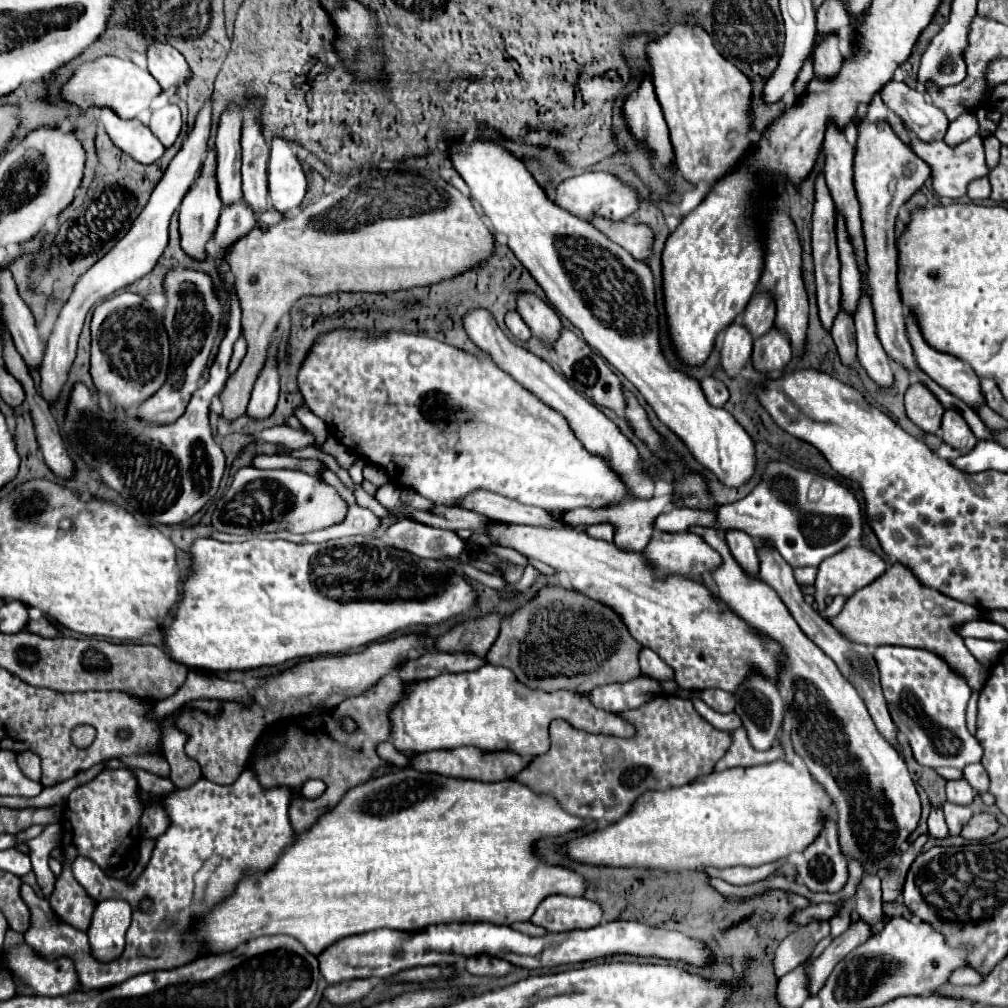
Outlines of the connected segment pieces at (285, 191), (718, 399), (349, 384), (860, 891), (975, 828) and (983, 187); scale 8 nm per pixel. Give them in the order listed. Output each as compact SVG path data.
M276 137L270 151L268 167L270 205L280 213L294 213L306 195L306 175L294 157L288 141Z
M704 377L700 381L700 385L702 385L702 391L712 407L724 407L730 393L722 381L718 381L716 377Z
M344 329L322 335L300 367L298 387L306 407L332 429L336 439L358 457L384 467L400 489L412 489L444 507L460 507L464 497L484 489L560 513L576 507L604 509L632 499L628 485L610 463L586 451L560 413L546 407L490 357L480 359L438 339L412 333L386 333L370 341L368 337Z
M864 875L856 887L856 911L862 919L874 925L876 933L882 929L882 893L880 893L880 877Z
M976 813L962 829L964 839L986 839L998 829L998 821L990 813Z
M988 177L978 179L978 181L974 181L974 183L968 187L968 197L970 197L972 201L988 199L988 195L990 195L990 183L988 183Z

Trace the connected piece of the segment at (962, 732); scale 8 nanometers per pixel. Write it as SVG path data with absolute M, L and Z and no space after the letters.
M884 645L876 647L874 659L880 669L880 681L884 689L884 697L888 701L888 709L892 721L896 723L898 731L908 737L908 743L914 751L914 759L924 767L956 767L964 769L968 763L978 763L982 759L982 747L974 739L974 735L966 729L966 703L972 695L968 681L958 675L942 657L926 649L912 649L912 647L894 647Z

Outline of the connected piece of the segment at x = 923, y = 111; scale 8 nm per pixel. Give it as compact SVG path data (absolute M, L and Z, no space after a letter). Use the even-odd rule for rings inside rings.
M892 79L880 89L880 97L920 141L930 143L944 139L950 121L926 99L926 95L910 89L904 81Z

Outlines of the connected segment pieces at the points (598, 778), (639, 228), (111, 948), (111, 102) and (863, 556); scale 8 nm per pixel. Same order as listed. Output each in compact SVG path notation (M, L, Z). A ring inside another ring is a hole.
M658 693L644 705L630 711L620 711L618 715L634 727L634 737L624 739L596 735L576 729L564 719L554 719L550 723L550 749L540 757L532 757L530 767L524 767L524 771L520 771L520 775L514 775L512 779L524 783L532 791L536 791L536 795L552 795L564 807L564 811L570 811L570 815L594 821L598 825L608 825L622 819L644 791L680 787L700 775L712 773L716 761L726 753L730 743L726 731L714 729L696 713L690 699L682 699L678 695Z
M594 217L592 225L610 237L614 243L620 243L626 251L630 251L638 261L646 263L652 245L652 231L646 225L632 225L622 221L610 221L602 217Z
M110 899L98 903L88 929L90 953L96 961L110 963L122 955L131 920L132 909L126 901Z
M98 57L96 61L78 67L74 77L64 85L64 101L76 105L80 111L86 111L88 107L110 107L122 119L134 119L142 111L148 111L150 103L160 93L160 83L156 83L146 69L120 57Z
M850 545L844 551L824 559L816 575L816 601L824 605L826 595L850 597L870 585L886 571L886 563L862 545Z

